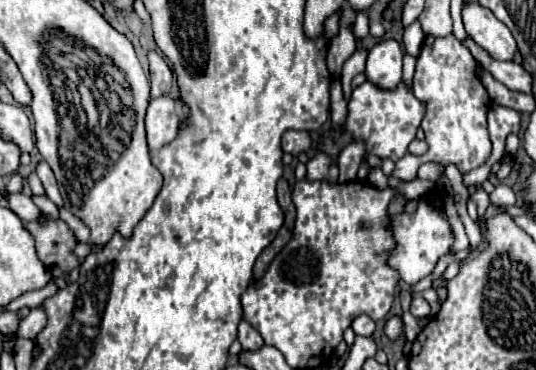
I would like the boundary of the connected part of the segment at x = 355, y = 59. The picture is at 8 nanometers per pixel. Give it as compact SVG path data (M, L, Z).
M358 48L358 54L352 54L348 60L346 60L346 64L344 64L344 70L342 70L342 86L344 86L344 96L346 96L346 100L350 98L350 82L352 82L352 78L356 76L356 74L360 74L360 72L364 72L364 64L366 64L366 50L364 48Z

